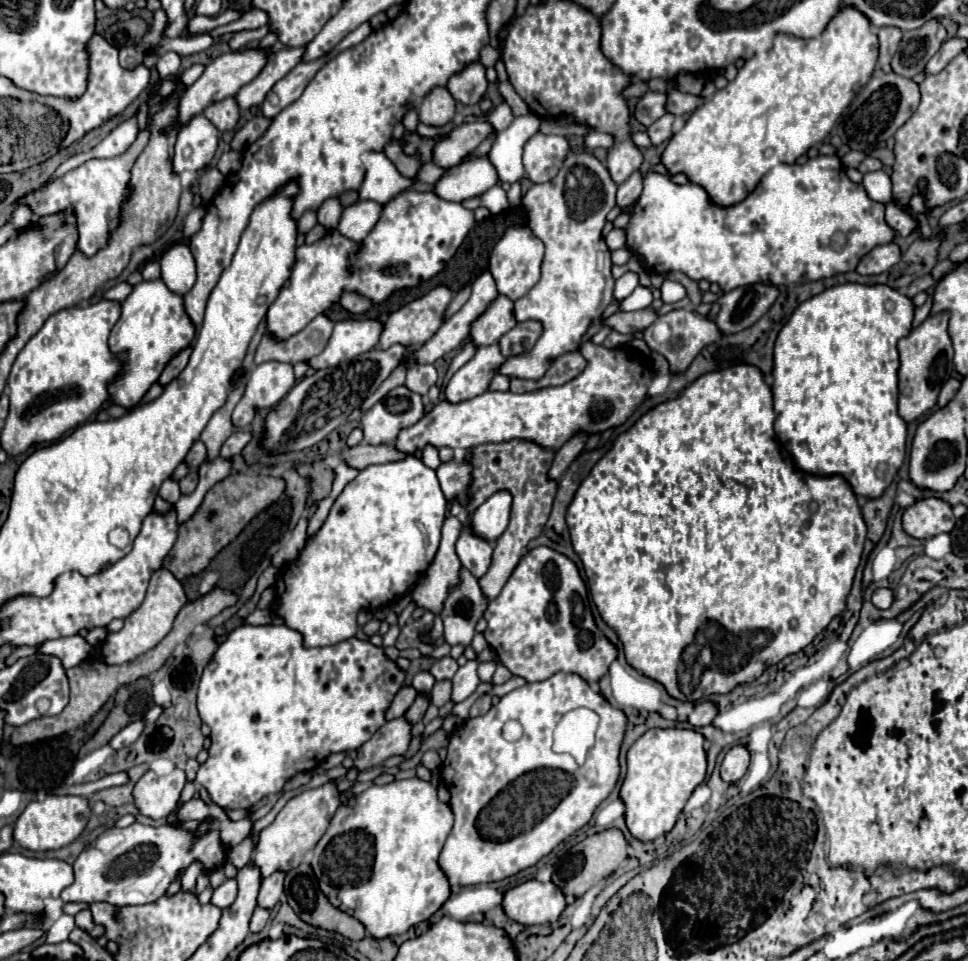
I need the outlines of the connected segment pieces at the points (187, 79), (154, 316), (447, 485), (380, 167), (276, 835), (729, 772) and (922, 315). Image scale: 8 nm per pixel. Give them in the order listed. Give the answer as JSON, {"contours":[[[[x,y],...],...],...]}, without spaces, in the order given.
{"contours":[[[[195,64],[186,70],[180,78],[182,84],[184,84],[186,88],[192,85],[204,72],[205,68],[203,67],[205,66],[201,64]]],[[[162,280],[140,282],[120,304],[122,314],[110,332],[110,350],[122,364],[116,378],[108,384],[110,400],[124,408],[134,408],[142,402],[152,384],[158,382],[166,364],[196,340],[196,324],[190,320],[184,298],[172,292]]],[[[446,462],[440,464],[440,468],[436,470],[442,492],[448,500],[452,500],[454,496],[458,498],[466,498],[466,490],[470,486],[470,464],[468,462]]],[[[376,150],[364,152],[362,162],[364,162],[364,170],[366,170],[360,190],[358,190],[362,200],[374,200],[374,202],[384,204],[394,194],[416,184],[416,178],[402,176],[396,170],[396,166],[386,158],[384,152],[376,152]]],[[[336,782],[322,784],[314,790],[306,790],[298,796],[294,796],[276,816],[276,820],[260,832],[260,842],[254,850],[254,864],[260,868],[262,878],[270,876],[276,870],[290,870],[296,868],[296,864],[302,862],[304,854],[316,846],[320,836],[326,832],[330,818],[334,816],[336,808],[340,806],[340,792],[336,788]]],[[[738,744],[738,746],[732,746],[726,756],[724,756],[724,762],[720,766],[720,776],[722,780],[726,782],[738,782],[746,770],[748,770],[748,762],[750,762],[750,752],[746,746]]],[[[929,295],[929,298],[926,301],[926,303],[923,306],[917,307],[915,309],[914,320],[912,323],[913,328],[919,326],[929,316],[932,305],[933,305],[933,298],[932,295]]]]}

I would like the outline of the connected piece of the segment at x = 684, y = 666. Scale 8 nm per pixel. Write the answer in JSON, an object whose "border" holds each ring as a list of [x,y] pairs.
{"border":[[[736,364],[724,370],[706,372],[688,384],[678,398],[654,406],[642,414],[630,430],[620,434],[612,448],[584,478],[568,506],[566,522],[570,526],[572,546],[582,558],[590,594],[602,618],[618,632],[624,644],[626,660],[644,676],[666,686],[668,694],[678,700],[698,702],[712,694],[726,694],[738,684],[756,680],[766,666],[806,648],[830,624],[830,620],[846,608],[846,596],[852,588],[866,540],[866,524],[858,498],[848,480],[840,474],[808,474],[806,478],[806,474],[788,460],[784,448],[780,448],[772,424],[772,390],[764,382],[760,368],[752,364]]]}

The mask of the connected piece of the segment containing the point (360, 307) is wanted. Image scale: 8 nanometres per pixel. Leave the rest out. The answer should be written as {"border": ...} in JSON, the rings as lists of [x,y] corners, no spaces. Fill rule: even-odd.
{"border":[[[342,294],[340,306],[344,310],[348,310],[350,314],[362,314],[362,312],[366,312],[372,306],[372,302],[362,298],[362,296],[358,296],[358,294]]]}

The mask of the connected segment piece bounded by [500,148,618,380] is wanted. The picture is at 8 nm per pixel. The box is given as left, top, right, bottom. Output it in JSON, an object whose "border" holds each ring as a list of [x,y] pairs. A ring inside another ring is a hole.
{"border":[[[570,148],[558,176],[550,182],[532,186],[522,198],[530,228],[544,242],[546,256],[542,262],[542,278],[528,294],[514,302],[514,316],[517,322],[540,320],[544,324],[544,334],[534,350],[508,358],[500,366],[500,374],[538,380],[554,358],[576,350],[590,322],[600,318],[612,302],[612,260],[602,230],[608,212],[616,206],[616,190],[618,184],[610,178],[604,162],[588,150]]]}

